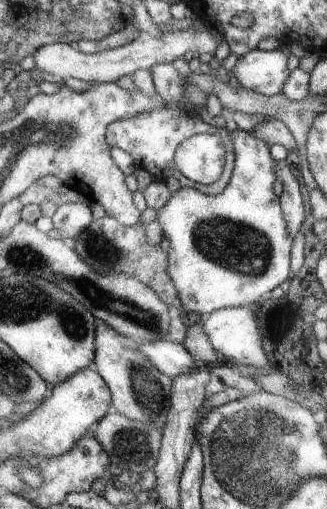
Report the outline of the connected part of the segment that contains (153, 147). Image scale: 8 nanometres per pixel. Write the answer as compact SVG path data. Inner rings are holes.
M158 108L152 111L142 111L142 113L127 115L115 121L107 131L107 140L112 148L118 147L129 153L134 159L134 167L147 171L154 181L165 182L168 177L175 177L182 188L196 188L205 194L218 195L226 191L228 183L231 182L233 170L235 169L236 153L232 135L226 128L209 125L199 116L188 117L184 110L174 111L174 109ZM198 134L215 134L222 137L224 146L227 149L227 164L225 165L222 177L211 183L210 187L201 183L194 183L185 175L180 173L176 167L177 149L190 137Z

